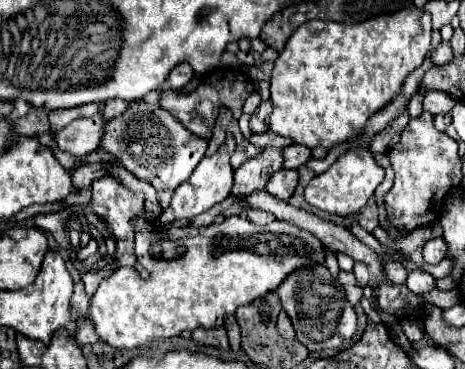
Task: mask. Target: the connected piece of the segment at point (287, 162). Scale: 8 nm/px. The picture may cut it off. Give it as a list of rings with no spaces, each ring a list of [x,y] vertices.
[[[291,144],[283,150],[283,168],[299,168],[305,164],[305,160],[311,156],[307,146]]]

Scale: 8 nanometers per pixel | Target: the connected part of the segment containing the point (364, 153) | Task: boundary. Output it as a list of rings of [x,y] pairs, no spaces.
[[[353,150],[337,158],[337,162],[323,174],[317,174],[305,188],[305,200],[329,214],[337,216],[353,216],[357,214],[375,192],[375,188],[383,182],[385,170],[373,160],[369,150]]]

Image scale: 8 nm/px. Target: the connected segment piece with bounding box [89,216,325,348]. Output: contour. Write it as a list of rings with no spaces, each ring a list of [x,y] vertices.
[[[229,216],[221,224],[201,228],[187,226],[143,230],[135,234],[135,256],[137,262],[149,272],[149,278],[143,280],[131,266],[115,270],[93,294],[89,304],[89,320],[93,322],[97,336],[113,348],[149,346],[157,338],[177,336],[183,330],[195,330],[197,326],[221,326],[225,314],[235,314],[237,306],[249,304],[265,292],[275,290],[293,270],[309,264],[323,264],[323,248],[325,246],[315,236],[281,220],[267,226],[257,226],[241,216]]]

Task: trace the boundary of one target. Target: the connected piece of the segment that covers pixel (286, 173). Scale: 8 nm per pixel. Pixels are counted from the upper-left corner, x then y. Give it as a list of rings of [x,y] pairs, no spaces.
[[[279,170],[267,182],[267,192],[279,200],[287,200],[297,186],[297,170]]]

